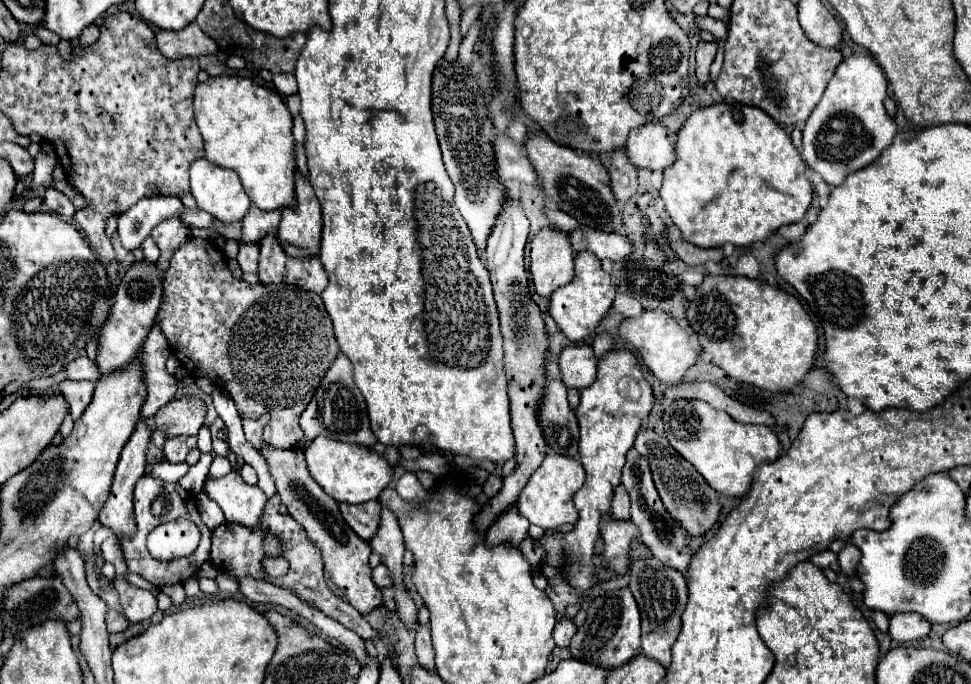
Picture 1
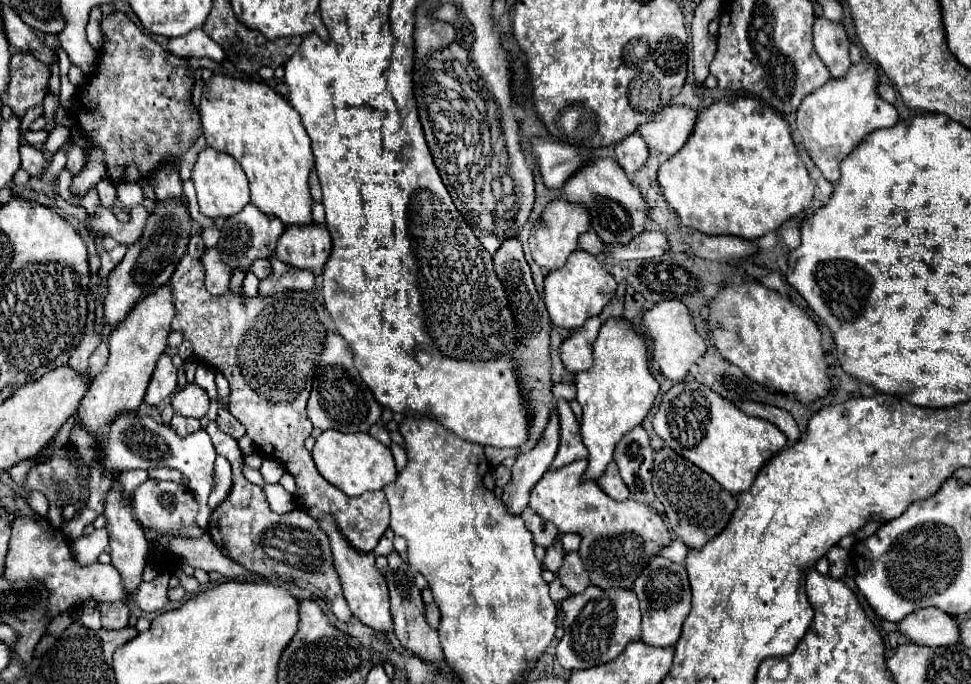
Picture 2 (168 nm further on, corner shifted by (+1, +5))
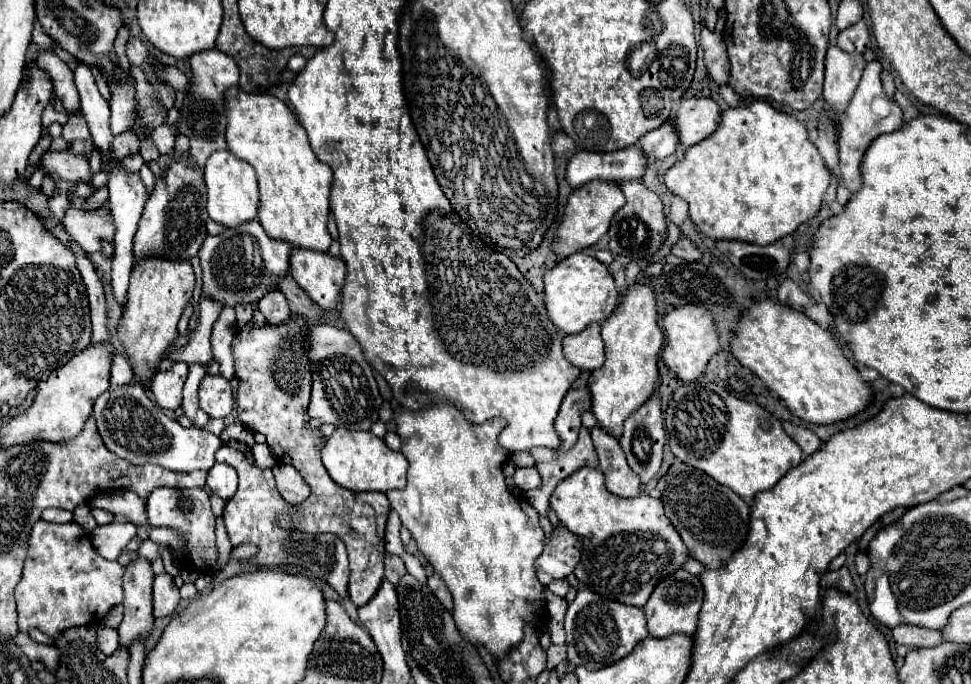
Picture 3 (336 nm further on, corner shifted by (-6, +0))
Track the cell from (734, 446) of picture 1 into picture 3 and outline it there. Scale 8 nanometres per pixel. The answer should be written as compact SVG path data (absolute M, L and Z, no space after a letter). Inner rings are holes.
M716 383L680 385L666 407L664 427L668 433L670 449L680 461L708 473L718 483L730 487L736 495L746 499L746 503L752 503L756 493L772 489L790 471L790 467L796 467L802 463L802 451L798 443L794 443L794 439L786 435L786 431L782 429L782 423L772 413L768 413L756 403L746 403L730 395L726 389L718 387Z

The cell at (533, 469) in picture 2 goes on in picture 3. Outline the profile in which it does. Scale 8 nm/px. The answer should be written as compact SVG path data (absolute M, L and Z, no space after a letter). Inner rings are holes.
M570 389L560 405L558 417L554 421L556 433L560 437L560 447L558 453L570 451L578 439L578 429L582 427L580 423L580 413L590 409L590 393L588 389Z

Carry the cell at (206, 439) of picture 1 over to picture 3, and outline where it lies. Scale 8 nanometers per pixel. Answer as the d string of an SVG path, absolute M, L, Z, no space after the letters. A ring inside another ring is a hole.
M215 463L208 471L208 487L212 493L216 493L220 499L228 501L237 491L238 475L235 469L227 464Z

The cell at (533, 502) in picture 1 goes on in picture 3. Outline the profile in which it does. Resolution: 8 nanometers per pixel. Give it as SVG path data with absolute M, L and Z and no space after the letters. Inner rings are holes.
M582 467L574 475L562 479L562 483L556 485L556 489L550 497L550 509L558 515L560 523L567 529L570 529L572 533L576 529L578 537L584 537L590 541L590 547L582 555L582 561L576 565L574 575L578 577L580 585L584 585L586 589L590 589L606 599L644 607L652 589L664 577L668 577L676 569L680 569L684 559L688 557L686 545L682 543L680 535L670 525L670 521L666 519L664 505L660 499L652 499L648 495L638 495L632 499L622 499L622 497L610 495L610 491L606 491L606 487L604 487L604 479L598 469Z

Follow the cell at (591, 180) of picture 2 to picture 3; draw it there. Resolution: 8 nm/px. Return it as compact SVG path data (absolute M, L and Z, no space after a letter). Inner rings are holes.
M636 179L618 181L616 185L622 189L622 193L626 197L626 205L616 211L616 215L610 223L608 247L614 255L628 257L630 261L646 261L658 251L660 243L666 237L666 219L664 219L664 211L662 211L662 201L654 191L646 189L642 185L642 181L636 181Z

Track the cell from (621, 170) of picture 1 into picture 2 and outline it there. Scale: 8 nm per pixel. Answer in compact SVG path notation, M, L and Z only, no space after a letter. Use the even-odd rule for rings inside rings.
M635 132L631 136L627 136L623 142L619 142L615 146L615 158L619 162L619 166L631 176L635 174L649 158L651 150L645 144L645 140Z

